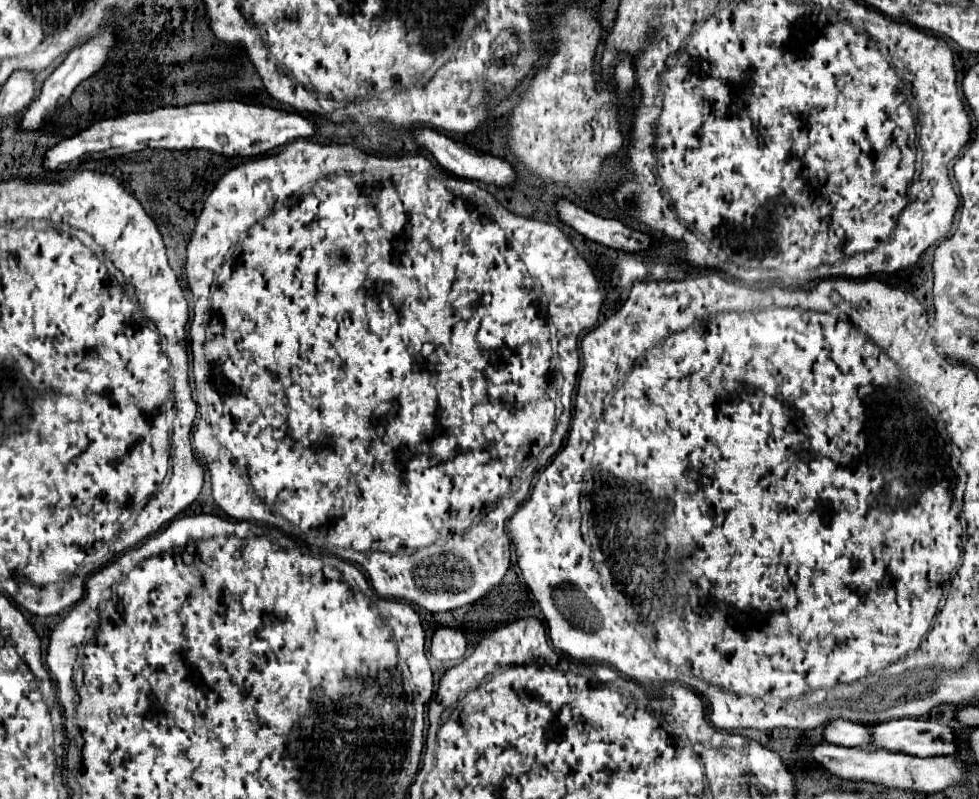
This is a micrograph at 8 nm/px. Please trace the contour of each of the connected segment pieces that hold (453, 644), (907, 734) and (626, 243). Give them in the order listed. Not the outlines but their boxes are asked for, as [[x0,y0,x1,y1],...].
[[431,628,465,662],[871,718,957,758],[553,198,653,252]]

